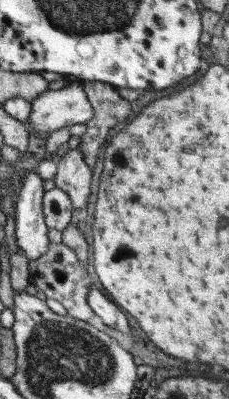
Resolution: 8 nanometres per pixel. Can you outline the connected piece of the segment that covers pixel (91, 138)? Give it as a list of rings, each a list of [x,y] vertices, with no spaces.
[[[84,82],[82,89],[94,109],[94,117],[83,123],[86,129],[80,136],[78,150],[82,152],[85,163],[92,167],[100,147],[105,144],[106,133],[130,115],[130,105],[110,84]]]

